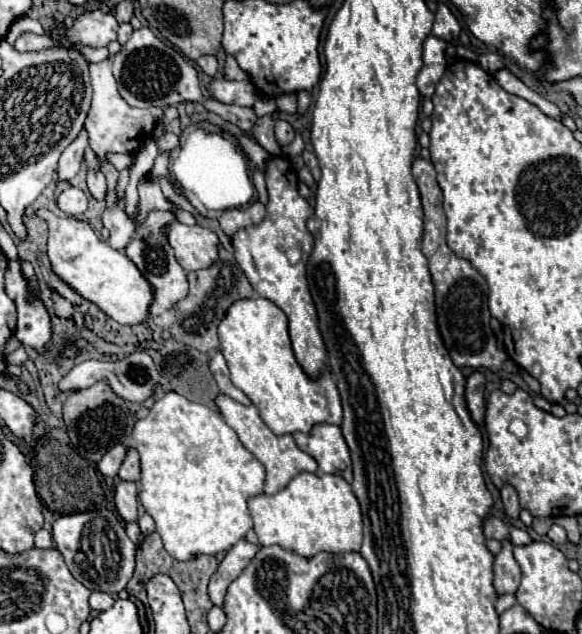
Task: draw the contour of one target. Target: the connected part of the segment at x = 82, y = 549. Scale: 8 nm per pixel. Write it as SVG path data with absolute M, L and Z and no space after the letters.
M107 509L59 515L53 521L53 539L57 549L63 553L71 575L91 591L119 593L125 589L135 569L137 545L127 537L123 521Z

